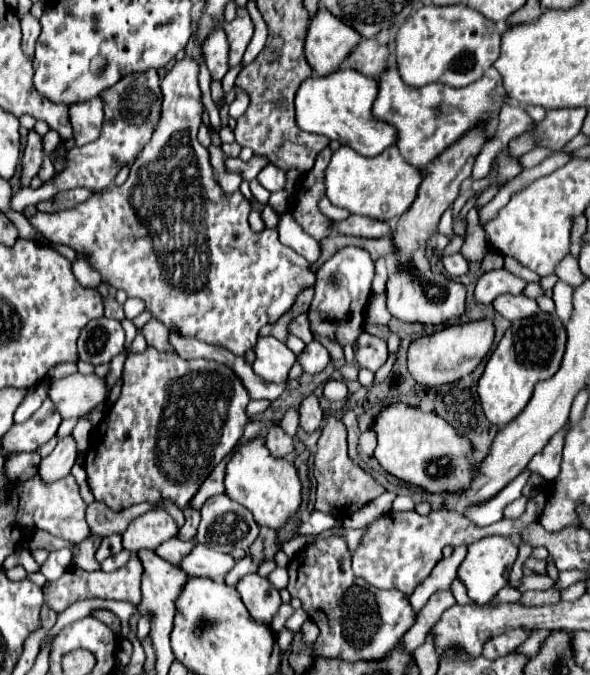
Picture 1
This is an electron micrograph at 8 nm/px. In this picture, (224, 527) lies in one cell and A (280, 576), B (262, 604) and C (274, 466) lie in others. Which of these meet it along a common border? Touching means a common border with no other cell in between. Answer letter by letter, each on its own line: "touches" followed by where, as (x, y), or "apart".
A: apart
B: apart
C: touches (243, 507)

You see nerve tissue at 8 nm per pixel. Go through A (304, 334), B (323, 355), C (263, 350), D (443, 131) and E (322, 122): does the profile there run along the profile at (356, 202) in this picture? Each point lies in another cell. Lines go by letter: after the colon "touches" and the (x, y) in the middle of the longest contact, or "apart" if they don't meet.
A: apart
B: apart
C: apart
D: touches (404, 159)
E: touches (366, 155)

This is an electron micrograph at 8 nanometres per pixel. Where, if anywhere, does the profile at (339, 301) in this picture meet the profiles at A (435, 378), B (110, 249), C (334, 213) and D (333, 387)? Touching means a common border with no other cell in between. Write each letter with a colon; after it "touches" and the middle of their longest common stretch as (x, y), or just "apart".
A: apart
B: touches (315, 280)
C: apart
D: apart

